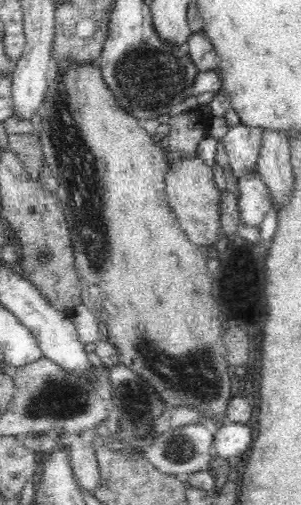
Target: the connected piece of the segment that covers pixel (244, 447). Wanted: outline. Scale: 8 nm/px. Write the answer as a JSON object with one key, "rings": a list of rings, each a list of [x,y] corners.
{"rings":[[[231,424],[219,428],[213,437],[215,455],[227,459],[245,455],[250,449],[252,439],[250,424]]]}

